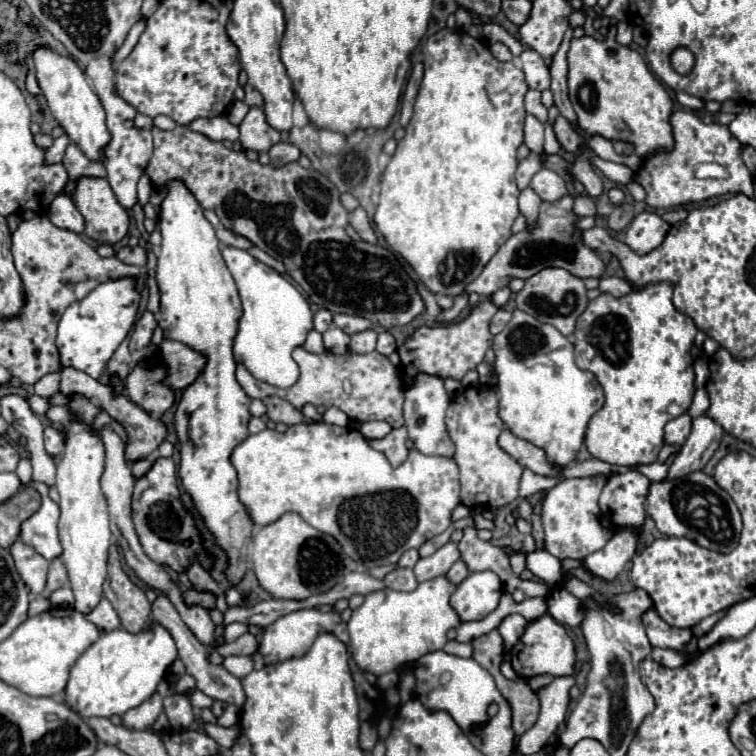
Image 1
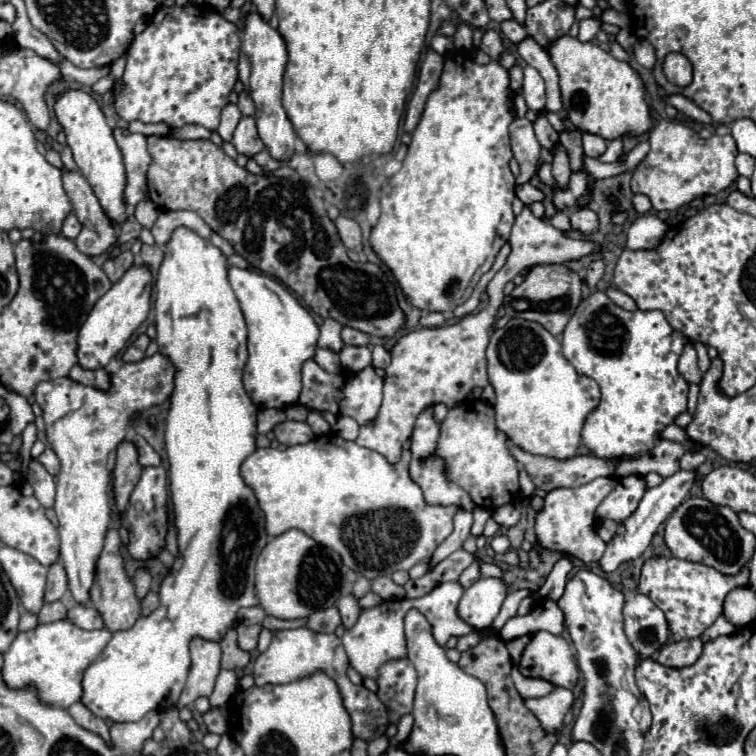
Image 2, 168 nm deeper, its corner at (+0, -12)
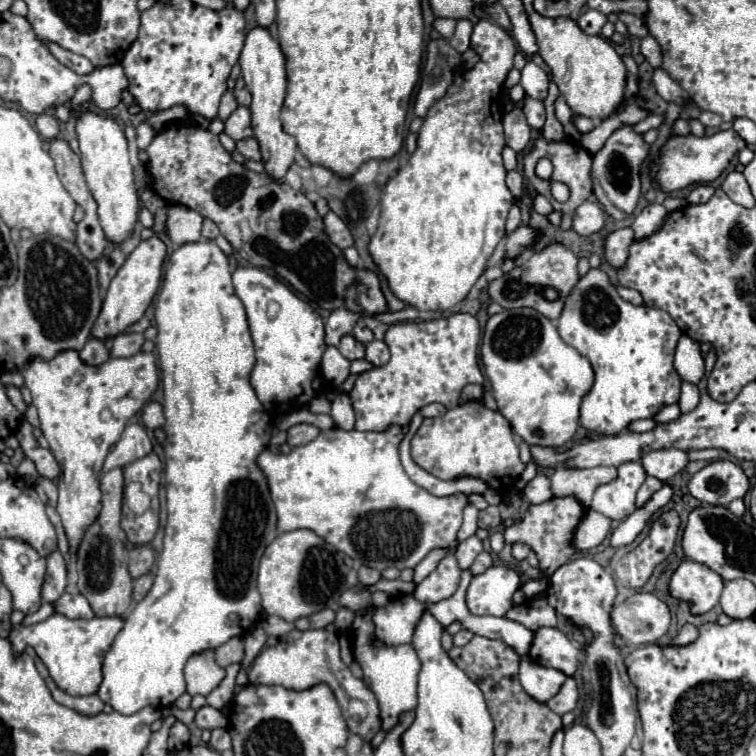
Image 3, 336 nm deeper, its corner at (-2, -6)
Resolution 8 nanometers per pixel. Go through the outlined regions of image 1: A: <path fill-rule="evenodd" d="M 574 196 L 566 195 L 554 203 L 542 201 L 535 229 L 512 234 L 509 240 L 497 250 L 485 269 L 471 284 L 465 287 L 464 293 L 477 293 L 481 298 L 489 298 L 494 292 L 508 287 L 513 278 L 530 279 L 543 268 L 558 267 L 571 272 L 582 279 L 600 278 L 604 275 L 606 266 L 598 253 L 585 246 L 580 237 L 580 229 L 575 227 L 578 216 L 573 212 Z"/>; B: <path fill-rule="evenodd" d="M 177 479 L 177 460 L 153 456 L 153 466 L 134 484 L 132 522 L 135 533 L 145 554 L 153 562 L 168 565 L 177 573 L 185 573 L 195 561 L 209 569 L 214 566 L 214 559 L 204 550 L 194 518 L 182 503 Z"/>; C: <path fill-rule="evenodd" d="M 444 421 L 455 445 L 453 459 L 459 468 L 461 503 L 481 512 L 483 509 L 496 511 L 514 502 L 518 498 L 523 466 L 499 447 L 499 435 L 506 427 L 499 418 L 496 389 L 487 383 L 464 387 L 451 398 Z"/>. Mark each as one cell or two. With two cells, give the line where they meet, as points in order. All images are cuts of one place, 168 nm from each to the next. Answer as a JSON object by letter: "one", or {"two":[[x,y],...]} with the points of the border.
{"A":"one","B":"one","C":"one"}

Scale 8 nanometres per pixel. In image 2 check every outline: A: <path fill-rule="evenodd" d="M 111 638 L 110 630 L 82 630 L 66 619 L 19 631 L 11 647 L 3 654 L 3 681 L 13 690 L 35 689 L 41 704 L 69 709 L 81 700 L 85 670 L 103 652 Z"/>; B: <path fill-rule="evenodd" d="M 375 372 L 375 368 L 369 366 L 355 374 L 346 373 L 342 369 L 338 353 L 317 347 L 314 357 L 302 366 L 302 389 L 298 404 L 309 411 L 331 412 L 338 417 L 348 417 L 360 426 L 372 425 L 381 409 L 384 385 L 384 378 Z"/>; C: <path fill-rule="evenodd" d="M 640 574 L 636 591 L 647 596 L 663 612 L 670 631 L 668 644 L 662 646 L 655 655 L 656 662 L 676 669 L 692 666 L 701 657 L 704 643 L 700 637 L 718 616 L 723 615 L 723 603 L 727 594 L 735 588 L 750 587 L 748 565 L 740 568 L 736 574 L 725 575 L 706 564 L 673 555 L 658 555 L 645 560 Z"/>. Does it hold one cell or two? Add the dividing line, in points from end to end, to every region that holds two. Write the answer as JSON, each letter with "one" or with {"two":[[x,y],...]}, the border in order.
{"A":"one","B":{"two":[[311,359],[328,372],[343,370]]},"C":{"two":[[699,638],[681,639],[679,641],[670,640]]}}

